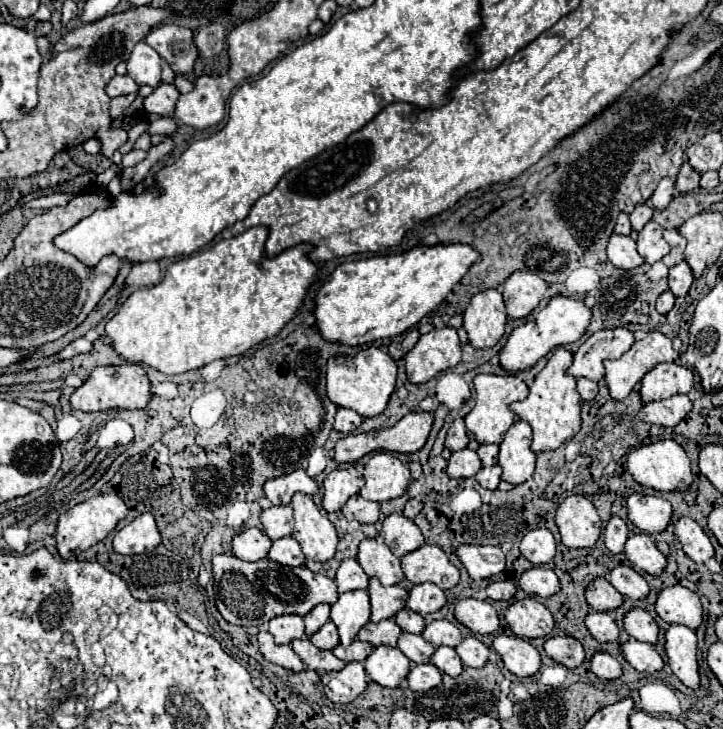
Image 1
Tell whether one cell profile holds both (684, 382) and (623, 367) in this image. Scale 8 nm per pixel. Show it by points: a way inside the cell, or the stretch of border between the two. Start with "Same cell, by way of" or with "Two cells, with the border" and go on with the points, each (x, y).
Two cells, with the border (638, 388), (643, 377), (655, 365), (679, 361)

